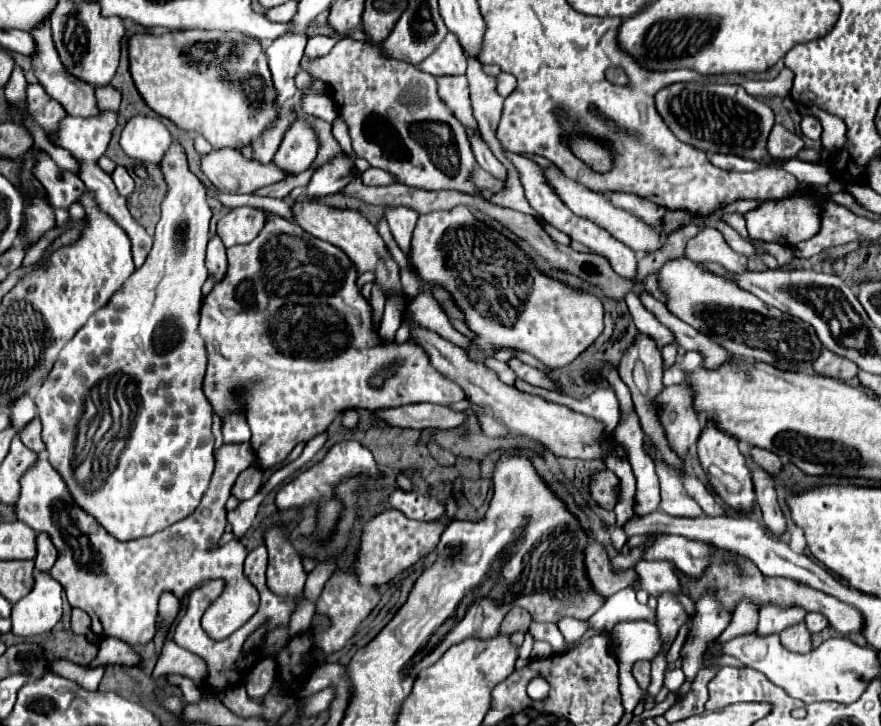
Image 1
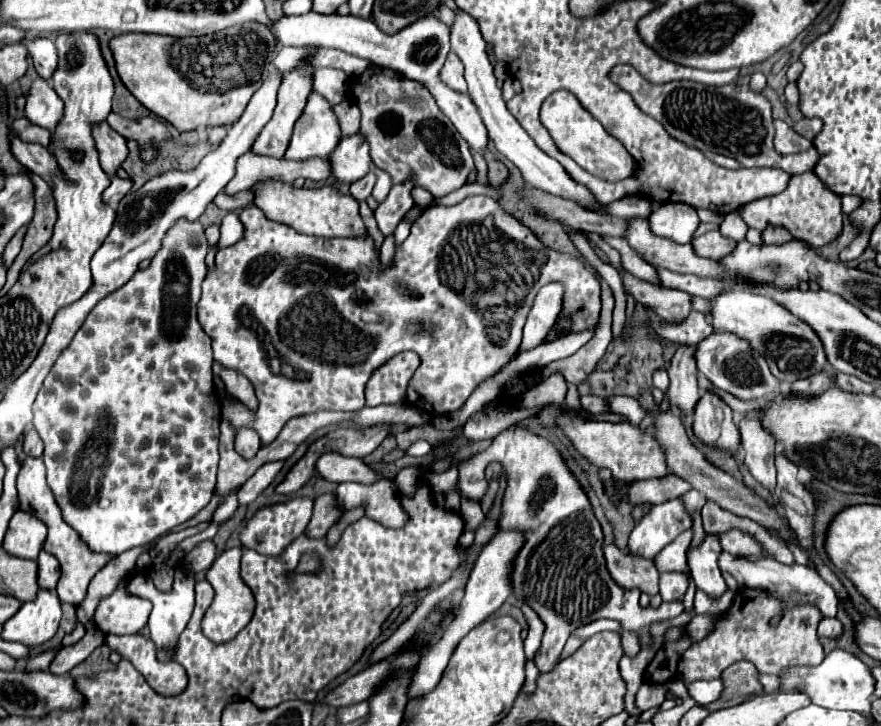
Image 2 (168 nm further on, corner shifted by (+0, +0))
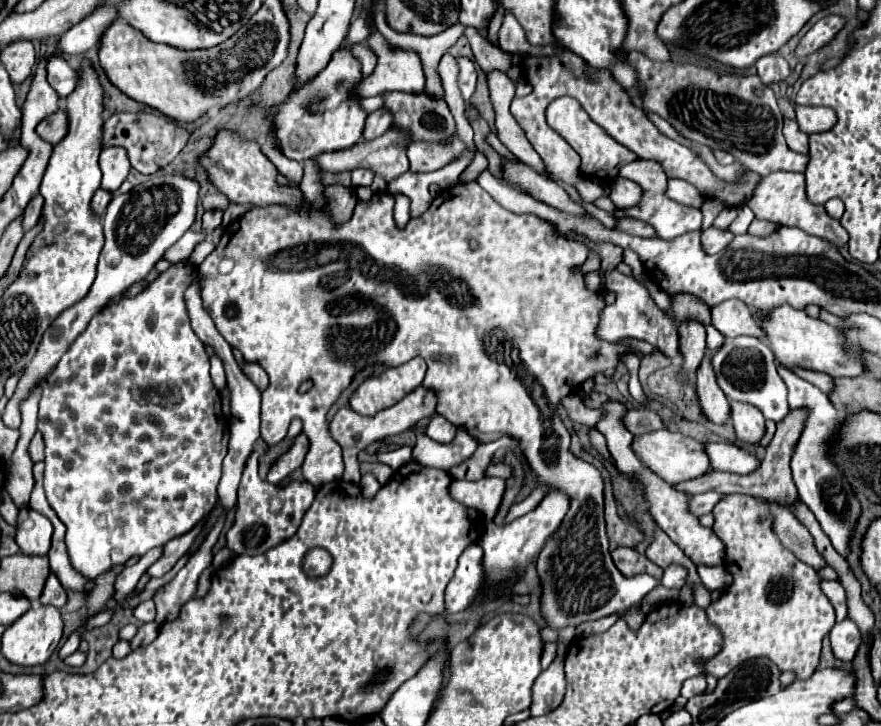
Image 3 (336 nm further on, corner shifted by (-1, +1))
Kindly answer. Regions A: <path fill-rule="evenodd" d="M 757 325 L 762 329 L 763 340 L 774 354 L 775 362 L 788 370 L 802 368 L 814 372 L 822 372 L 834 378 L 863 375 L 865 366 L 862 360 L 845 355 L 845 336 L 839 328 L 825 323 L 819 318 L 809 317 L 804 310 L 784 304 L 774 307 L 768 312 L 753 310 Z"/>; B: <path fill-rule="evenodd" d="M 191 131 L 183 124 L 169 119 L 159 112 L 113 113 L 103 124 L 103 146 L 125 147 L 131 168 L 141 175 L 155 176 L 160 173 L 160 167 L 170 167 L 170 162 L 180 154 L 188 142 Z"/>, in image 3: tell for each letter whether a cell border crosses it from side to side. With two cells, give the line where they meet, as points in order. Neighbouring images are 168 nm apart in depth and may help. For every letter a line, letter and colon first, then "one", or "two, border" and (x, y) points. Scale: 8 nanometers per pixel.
A: one
B: one

